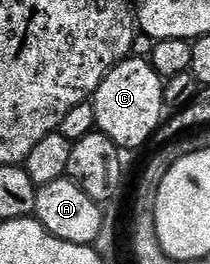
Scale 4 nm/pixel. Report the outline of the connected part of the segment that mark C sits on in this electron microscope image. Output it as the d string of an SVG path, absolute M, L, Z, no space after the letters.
M137 55L119 61L102 79L96 89L95 97L91 98L96 112L96 127L105 133L111 141L119 145L121 150L140 149L156 133L166 113L164 103L165 78L154 71L151 60L144 61Z

